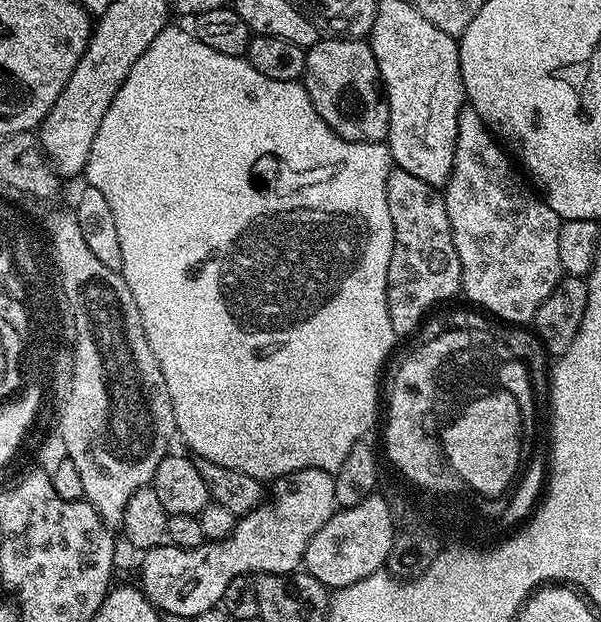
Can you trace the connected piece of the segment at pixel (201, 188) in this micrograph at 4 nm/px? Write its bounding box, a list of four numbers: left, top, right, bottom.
[86,25,397,481]

